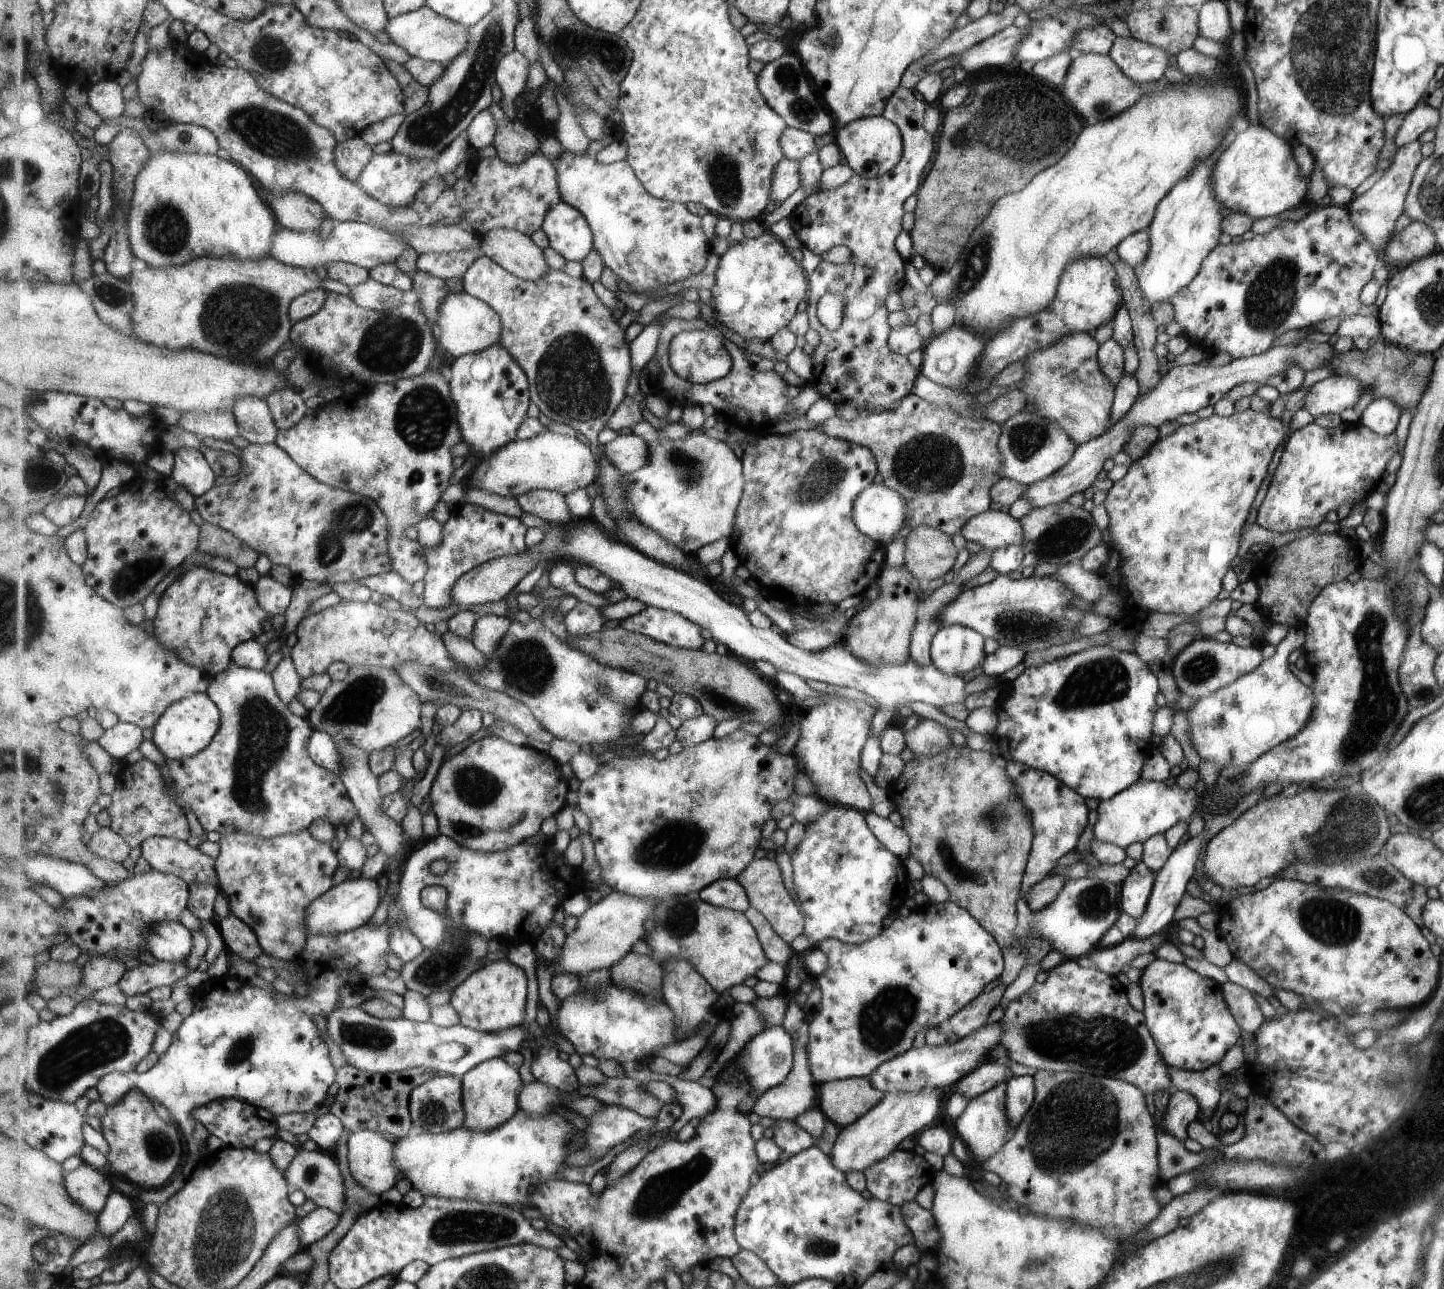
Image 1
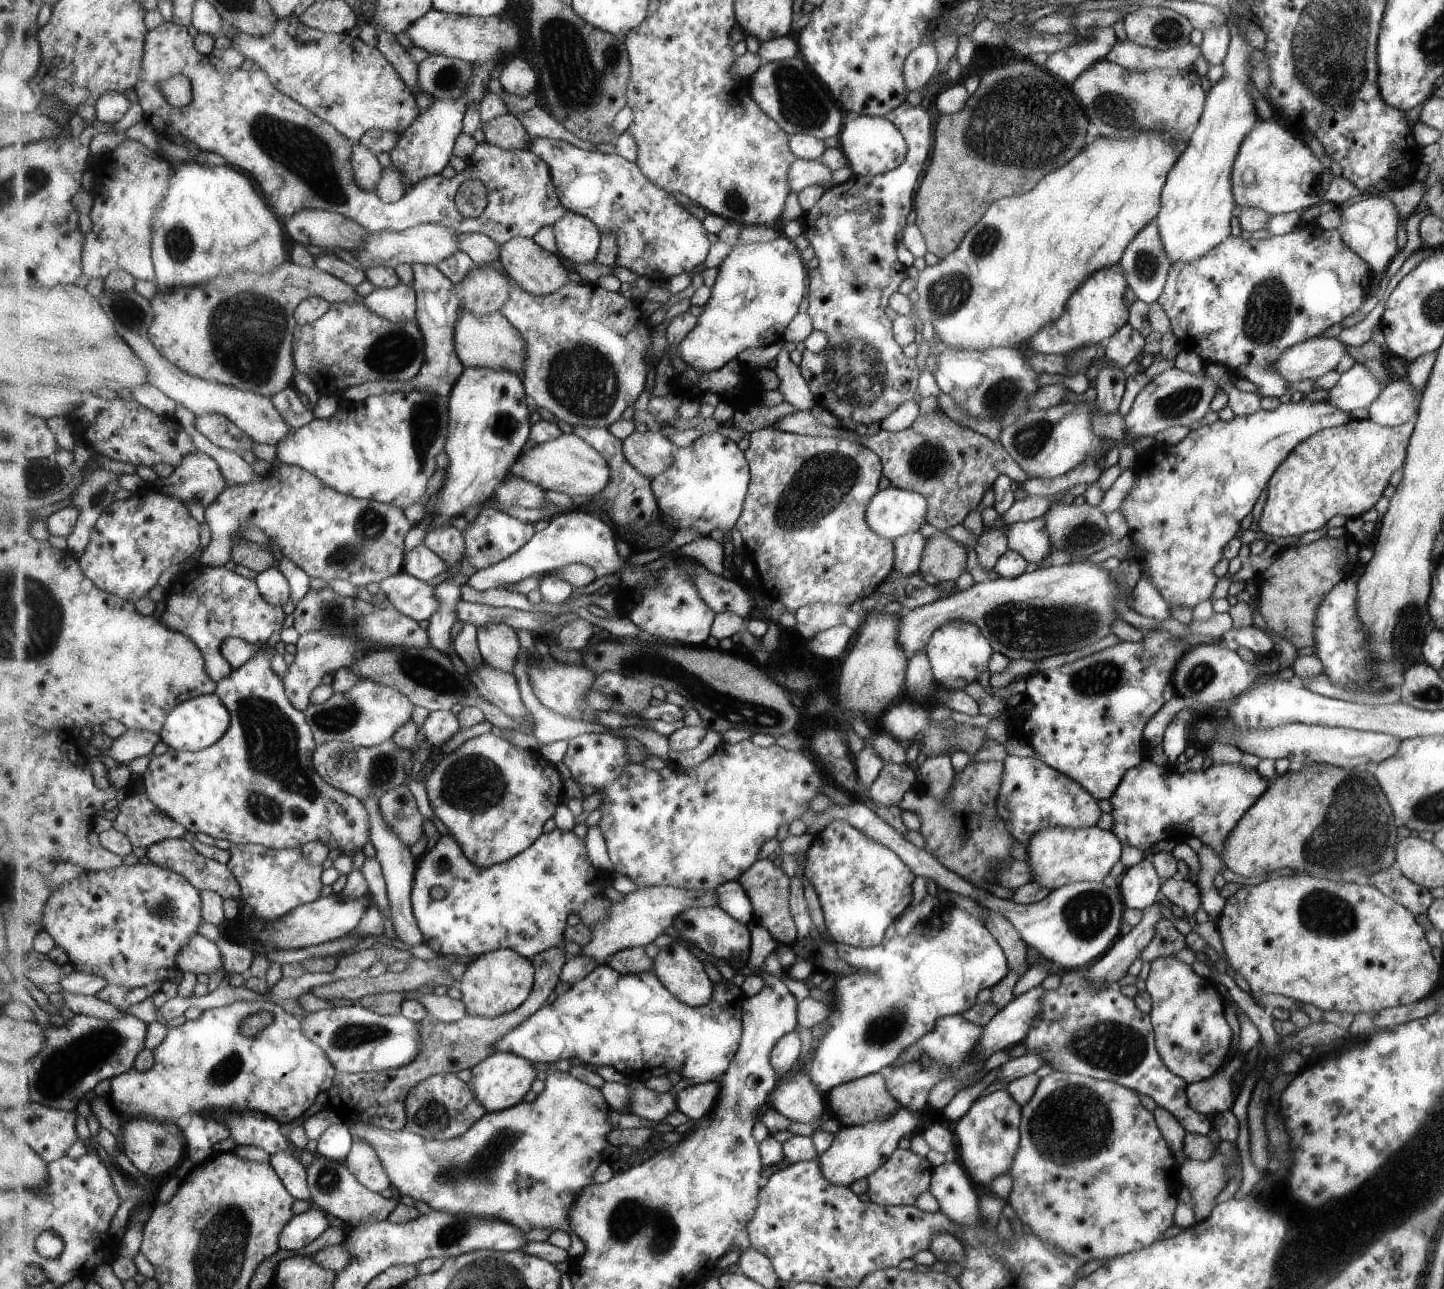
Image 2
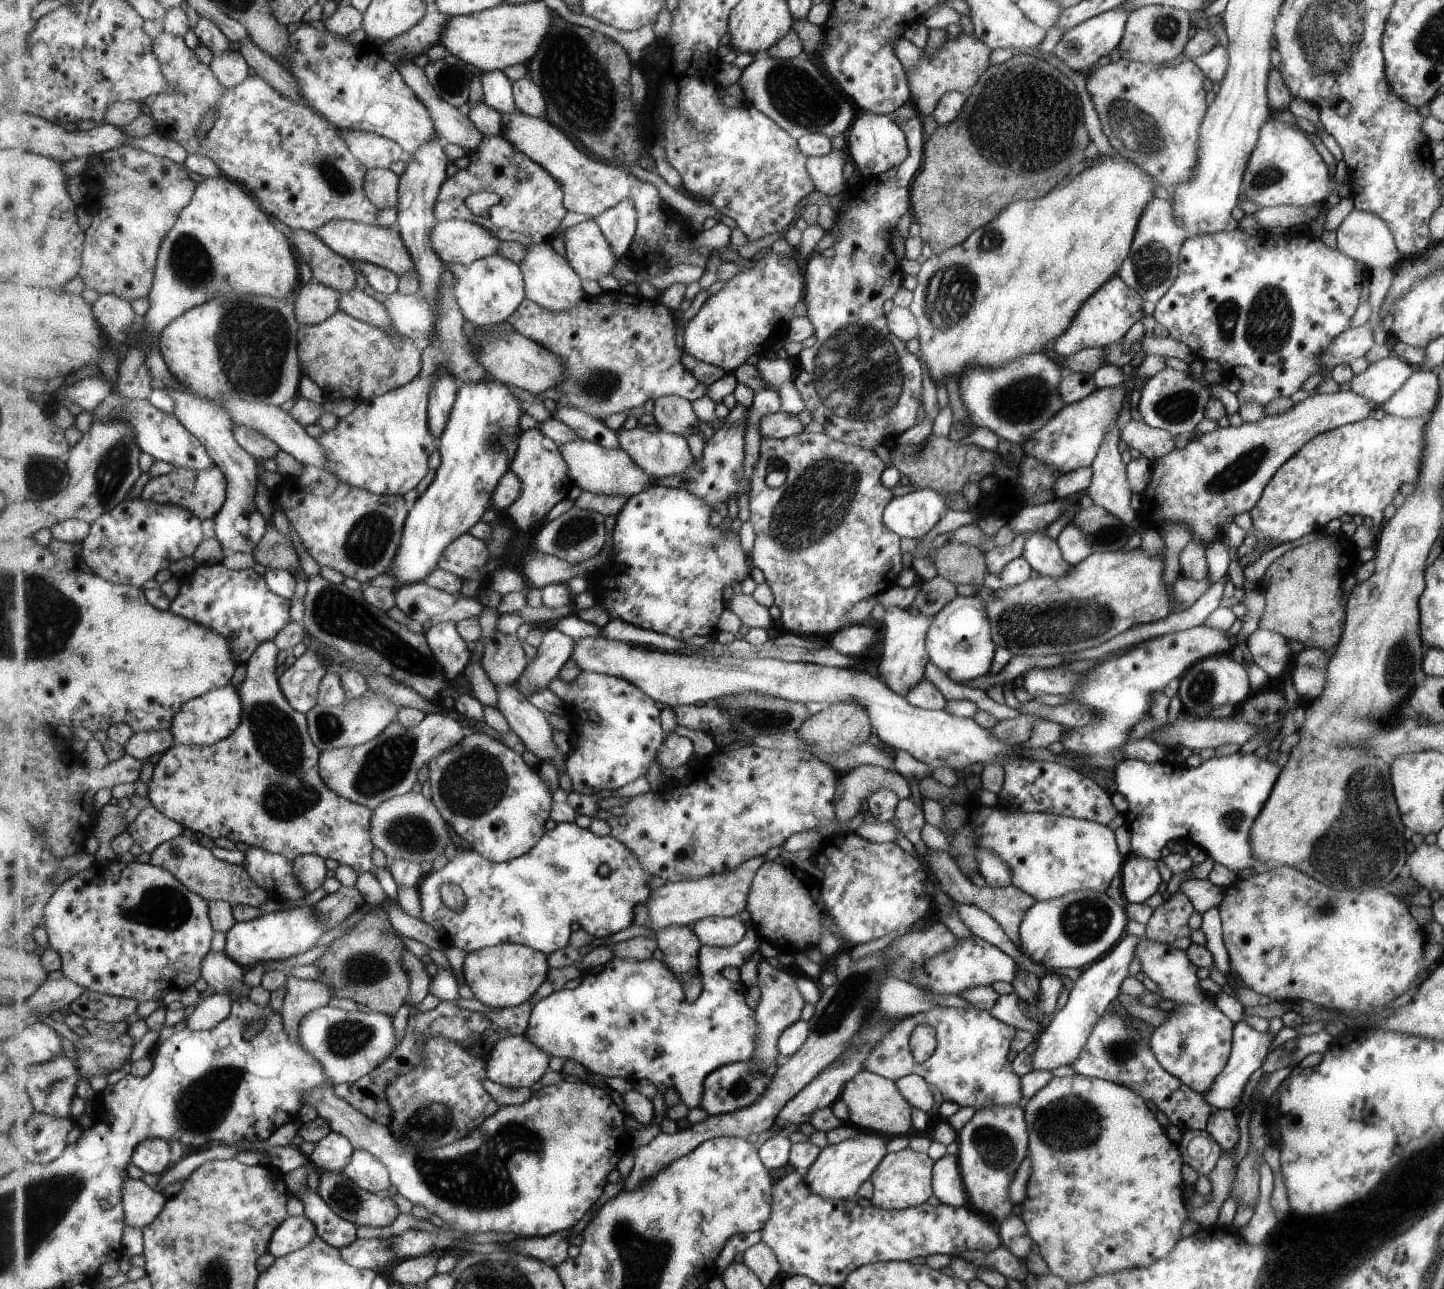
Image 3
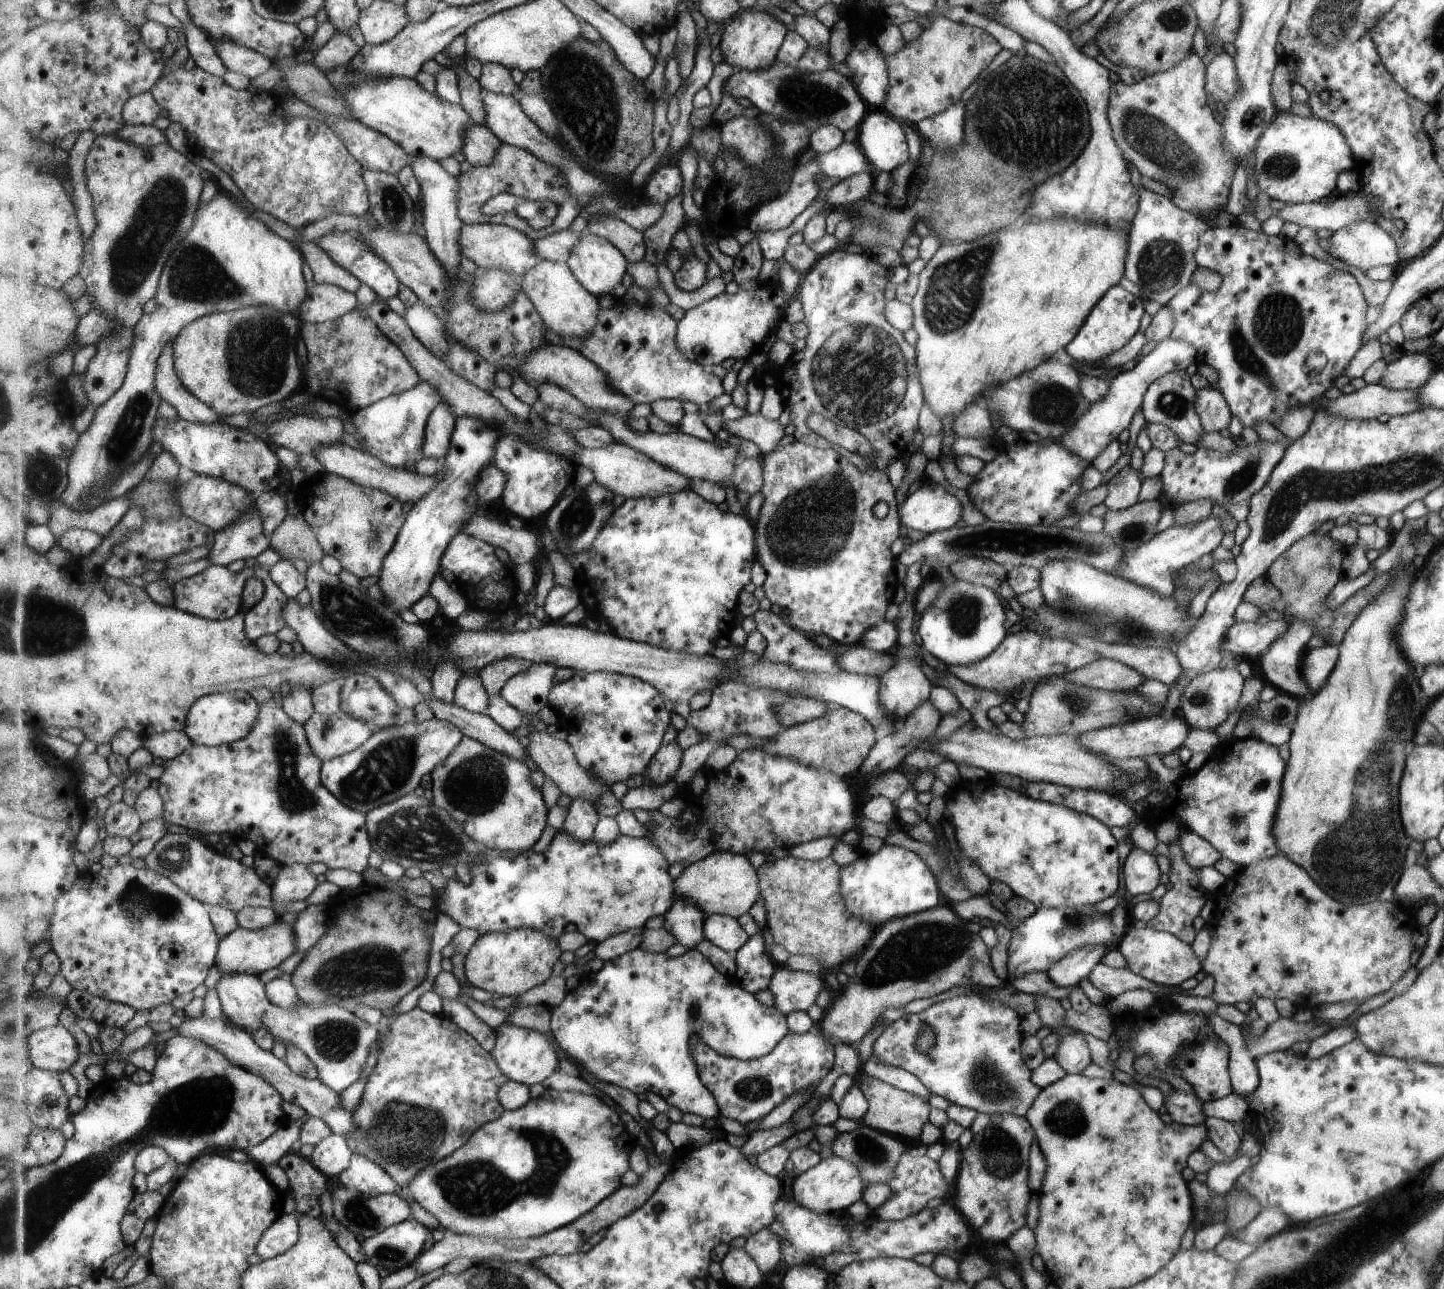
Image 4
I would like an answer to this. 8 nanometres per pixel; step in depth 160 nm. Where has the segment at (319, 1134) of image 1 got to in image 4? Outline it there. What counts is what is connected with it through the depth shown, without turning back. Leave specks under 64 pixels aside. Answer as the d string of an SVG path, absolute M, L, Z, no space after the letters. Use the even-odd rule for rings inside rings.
M333 1133L314 1147L309 1159L331 1182L335 1182L337 1177L351 1166L353 1155L348 1138Z

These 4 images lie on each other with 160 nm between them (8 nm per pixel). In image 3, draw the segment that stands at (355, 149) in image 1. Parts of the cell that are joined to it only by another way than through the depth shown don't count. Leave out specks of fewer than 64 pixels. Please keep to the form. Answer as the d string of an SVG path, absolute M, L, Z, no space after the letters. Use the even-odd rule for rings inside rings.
M371 168L368 170L364 189L371 202L385 210L389 206L399 205L399 180L393 170L383 168Z

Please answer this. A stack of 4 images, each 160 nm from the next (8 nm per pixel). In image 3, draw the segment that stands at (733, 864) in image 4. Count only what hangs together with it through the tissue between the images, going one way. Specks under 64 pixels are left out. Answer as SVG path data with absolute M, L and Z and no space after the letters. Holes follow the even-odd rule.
M757 856L743 862L741 868L725 872L725 874L707 876L707 878L701 878L701 880L689 880L689 882L668 882L663 884L663 886L651 892L651 900L646 905L649 916L643 926L654 933L658 933L659 930L663 930L663 928L667 928L671 924L692 926L695 922L706 917L740 916L741 912L747 908L747 898L749 898L753 878L755 878L755 874L765 862L765 856Z

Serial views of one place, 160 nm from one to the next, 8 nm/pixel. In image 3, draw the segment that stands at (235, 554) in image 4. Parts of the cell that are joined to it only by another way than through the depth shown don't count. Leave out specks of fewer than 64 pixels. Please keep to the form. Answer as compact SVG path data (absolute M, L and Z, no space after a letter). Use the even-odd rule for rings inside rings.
M167 388L166 392L169 392L171 398L175 398L175 402L177 402L175 415L190 432L193 432L205 444L209 456L225 474L228 494L223 509L214 519L216 538L221 542L226 553L241 552L252 555L253 550L259 546L268 532L265 516L259 512L259 508L255 504L257 482L259 482L257 480L257 462L259 460L251 456L243 446L239 446L239 442L235 440L233 428L236 424L227 410L217 408L213 402L205 402L193 394L185 394L185 392L179 392L173 388Z

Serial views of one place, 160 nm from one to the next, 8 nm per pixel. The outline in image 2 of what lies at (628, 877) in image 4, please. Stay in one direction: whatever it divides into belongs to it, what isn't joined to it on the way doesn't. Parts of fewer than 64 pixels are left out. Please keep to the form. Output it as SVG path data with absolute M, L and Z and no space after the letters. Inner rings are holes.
M556 828L550 833L543 833L525 852L487 868L471 862L462 845L449 834L441 836L435 848L418 861L412 892L413 910L424 934L424 943L436 954L481 956L497 949L513 949L532 959L553 947L563 949L568 943L567 918L571 912L577 913L591 928L608 916L612 904L603 896L605 888L597 880L599 871L590 859L586 839L577 836L574 830ZM433 886L445 888L444 899L431 898Z

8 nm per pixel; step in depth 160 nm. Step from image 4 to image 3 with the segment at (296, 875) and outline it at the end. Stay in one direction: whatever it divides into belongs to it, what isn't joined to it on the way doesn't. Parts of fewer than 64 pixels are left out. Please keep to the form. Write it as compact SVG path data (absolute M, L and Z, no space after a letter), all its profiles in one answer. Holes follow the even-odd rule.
M317 854L299 856L294 861L294 868L293 876L297 876L295 880L299 882L303 892L311 893L317 888L321 888L329 874L329 870L325 866L325 858Z

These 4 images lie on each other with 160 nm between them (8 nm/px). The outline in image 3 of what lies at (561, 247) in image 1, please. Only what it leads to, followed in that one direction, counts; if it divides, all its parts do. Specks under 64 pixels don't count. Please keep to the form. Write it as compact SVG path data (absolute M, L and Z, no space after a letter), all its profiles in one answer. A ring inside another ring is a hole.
M587 218L563 234L565 257L584 280L601 280L613 274L619 258L597 221Z

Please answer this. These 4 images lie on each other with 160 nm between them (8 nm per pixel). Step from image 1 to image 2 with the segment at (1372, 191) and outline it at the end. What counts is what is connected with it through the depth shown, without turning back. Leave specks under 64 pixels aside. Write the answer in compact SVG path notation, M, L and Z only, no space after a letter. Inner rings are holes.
M1367 194L1363 200L1345 208L1340 213L1337 226L1342 243L1351 249L1358 257L1371 265L1374 273L1385 273L1391 258L1397 252L1395 246L1395 230L1397 230L1397 214L1391 201L1379 194Z

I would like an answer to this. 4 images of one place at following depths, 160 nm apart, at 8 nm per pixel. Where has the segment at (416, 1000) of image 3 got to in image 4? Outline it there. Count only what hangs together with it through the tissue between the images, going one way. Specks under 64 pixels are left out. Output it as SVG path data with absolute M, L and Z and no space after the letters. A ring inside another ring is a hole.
M419 1005L412 1008L406 1013L397 1015L388 1026L388 1031L382 1038L382 1045L380 1046L378 1064L374 1068L374 1073L368 1078L365 1084L362 1097L355 1106L354 1119L358 1125L358 1129L354 1132L352 1137L348 1138L349 1146L354 1154L359 1154L374 1160L379 1166L382 1166L394 1179L395 1182L403 1187L408 1188L410 1182L430 1164L438 1163L440 1160L446 1159L451 1156L461 1146L466 1145L471 1135L485 1126L488 1122L501 1118L501 1115L506 1111L503 1103L500 1101L499 1095L503 1086L511 1081L510 1078L503 1072L498 1060L495 1060L492 1052L487 1052L481 1043L466 1030L463 1030L451 1017L441 1015L434 1015L425 1012ZM397 1104L409 1104L411 1108L391 1108Z

